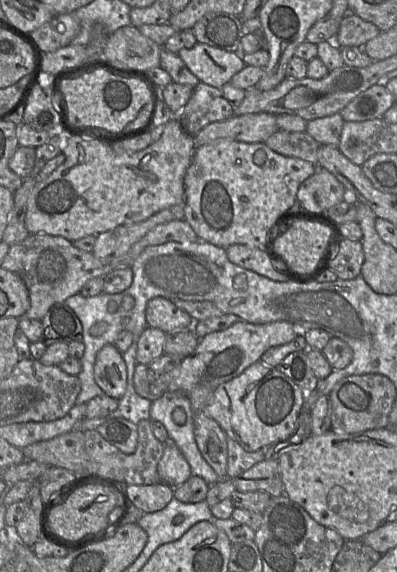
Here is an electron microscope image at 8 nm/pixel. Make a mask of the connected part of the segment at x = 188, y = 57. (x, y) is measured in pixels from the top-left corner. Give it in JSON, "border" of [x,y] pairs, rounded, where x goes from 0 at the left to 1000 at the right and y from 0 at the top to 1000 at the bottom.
{"border":[[[511,75],[461,84],[446,94],[504,143],[537,152],[577,145],[584,133],[617,115],[594,91],[572,91]]]}

